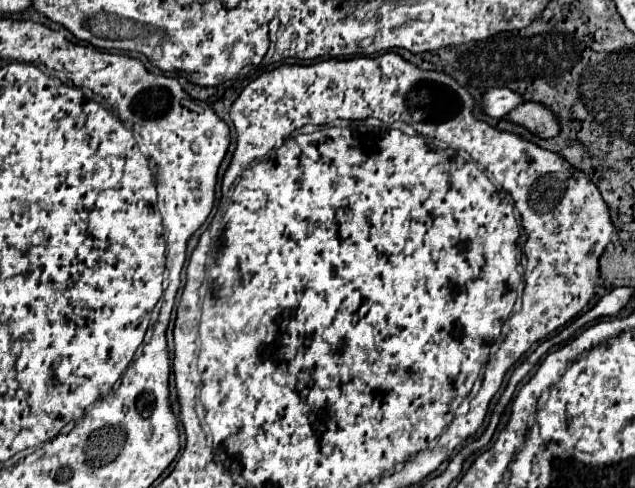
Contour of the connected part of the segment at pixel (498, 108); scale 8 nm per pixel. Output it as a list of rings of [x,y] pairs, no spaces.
[[[487,89],[483,95],[483,111],[491,117],[505,117],[509,111],[513,111],[517,105],[523,103],[523,97],[511,89]]]

